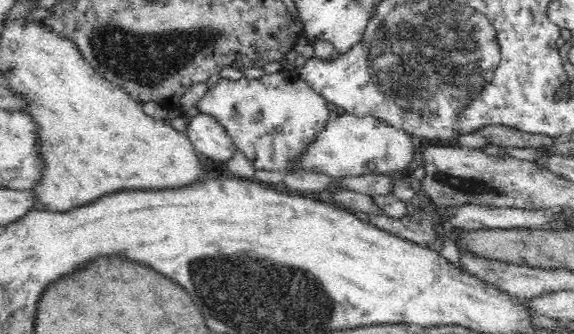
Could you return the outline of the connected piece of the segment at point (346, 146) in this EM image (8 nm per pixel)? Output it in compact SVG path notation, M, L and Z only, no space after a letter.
M345 112L327 121L326 127L316 134L312 143L300 154L292 170L314 170L335 178L367 173L389 175L407 166L413 167L413 154L413 136L402 128L389 126L388 121L377 116L357 116Z

